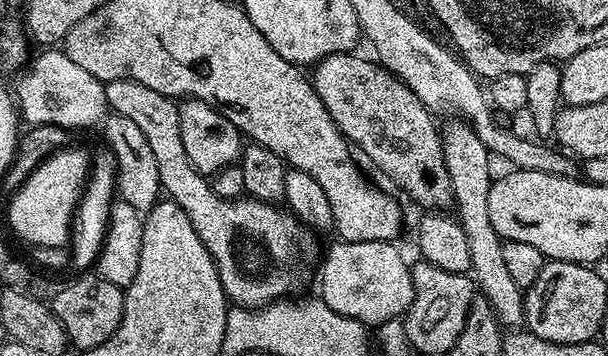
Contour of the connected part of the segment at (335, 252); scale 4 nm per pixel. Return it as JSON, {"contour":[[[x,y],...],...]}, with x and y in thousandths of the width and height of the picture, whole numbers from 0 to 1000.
{"contour":[[[553,677],[531,713],[525,756],[526,840],[572,893],[610,919],[656,893],[674,862],[681,831],[674,750],[646,680]]]}

